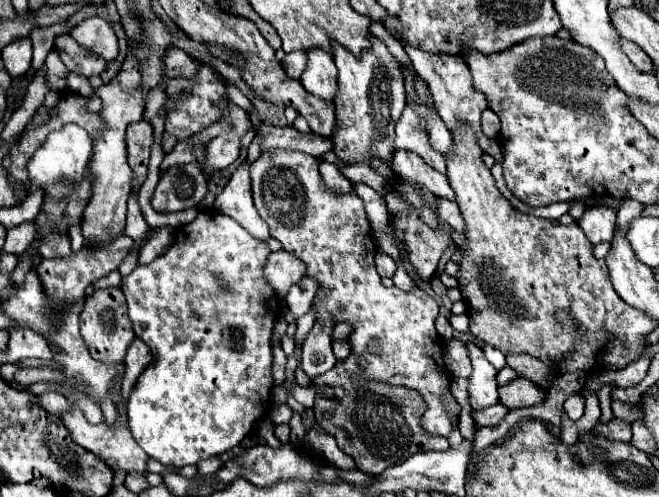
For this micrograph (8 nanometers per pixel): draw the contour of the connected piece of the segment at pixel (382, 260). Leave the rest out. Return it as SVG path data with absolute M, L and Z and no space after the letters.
M376 253L376 269L378 269L380 277L392 277L396 271L396 263L386 253Z

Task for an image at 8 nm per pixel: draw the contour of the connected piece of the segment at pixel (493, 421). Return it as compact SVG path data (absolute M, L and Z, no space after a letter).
M496 403L496 405L492 405L492 407L484 409L484 411L474 413L474 421L480 427L496 427L496 425L500 425L504 421L506 413L508 413L508 409L504 405L500 405L500 403Z

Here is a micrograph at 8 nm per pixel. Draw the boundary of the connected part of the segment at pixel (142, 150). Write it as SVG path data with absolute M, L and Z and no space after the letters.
M142 119L138 123L132 123L126 131L126 145L128 145L128 165L134 173L132 179L132 193L136 193L142 183L146 181L148 173L148 159L150 159L150 147L152 147L154 135L152 125Z

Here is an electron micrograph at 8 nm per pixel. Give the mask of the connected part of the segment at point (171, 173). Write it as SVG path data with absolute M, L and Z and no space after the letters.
M198 163L172 167L160 177L152 195L152 207L160 213L196 207L208 193L206 183L208 179L202 175Z

